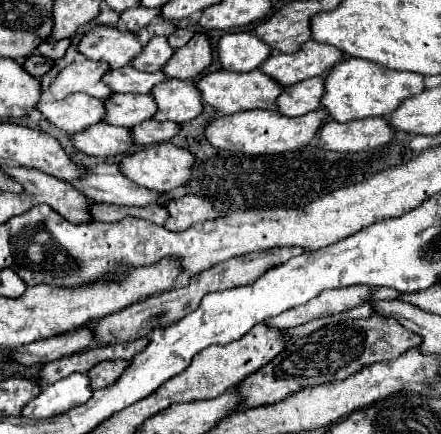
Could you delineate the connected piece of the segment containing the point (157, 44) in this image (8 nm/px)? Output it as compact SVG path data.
M151 37L151 41L143 47L143 51L129 63L137 71L159 71L167 59L173 55L165 37Z

